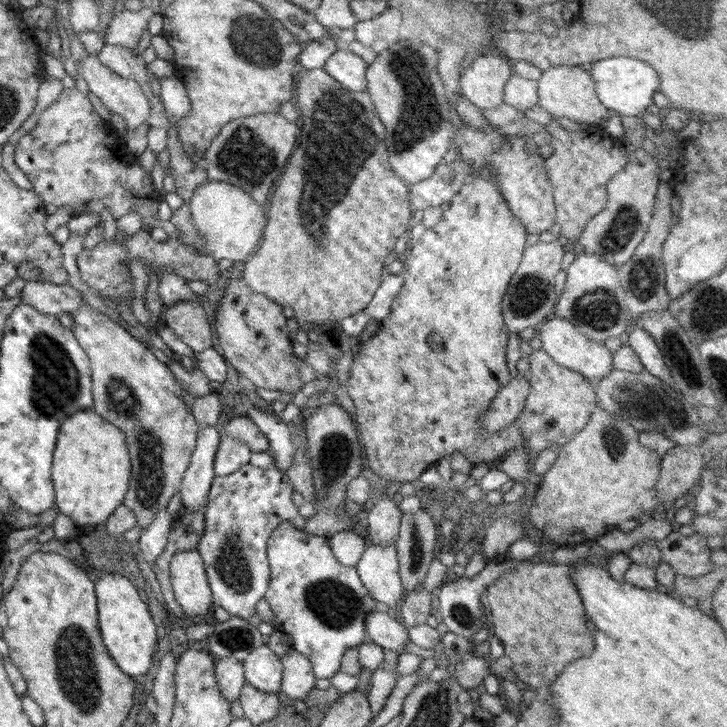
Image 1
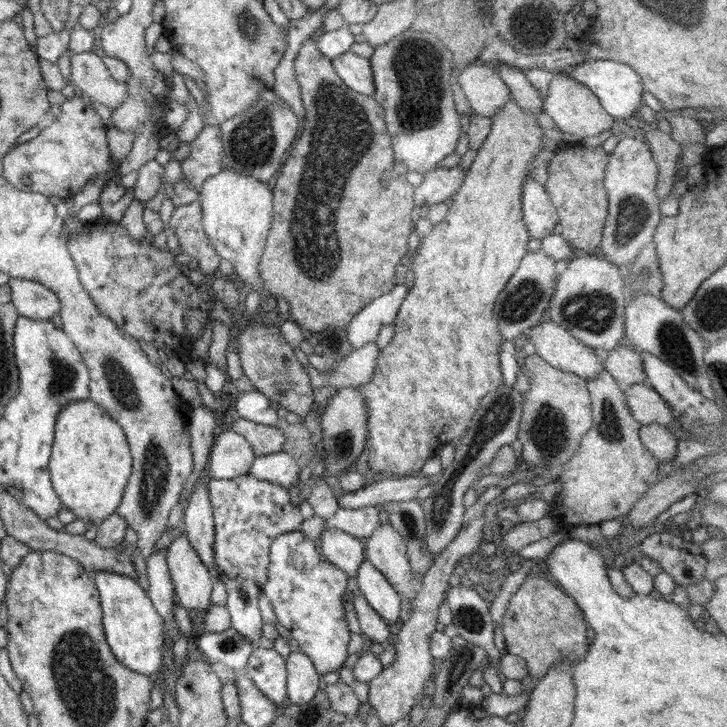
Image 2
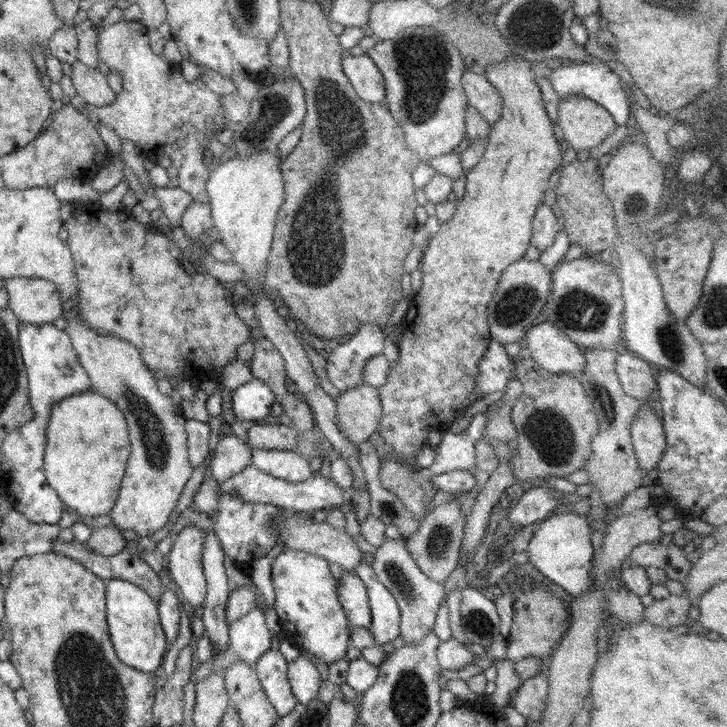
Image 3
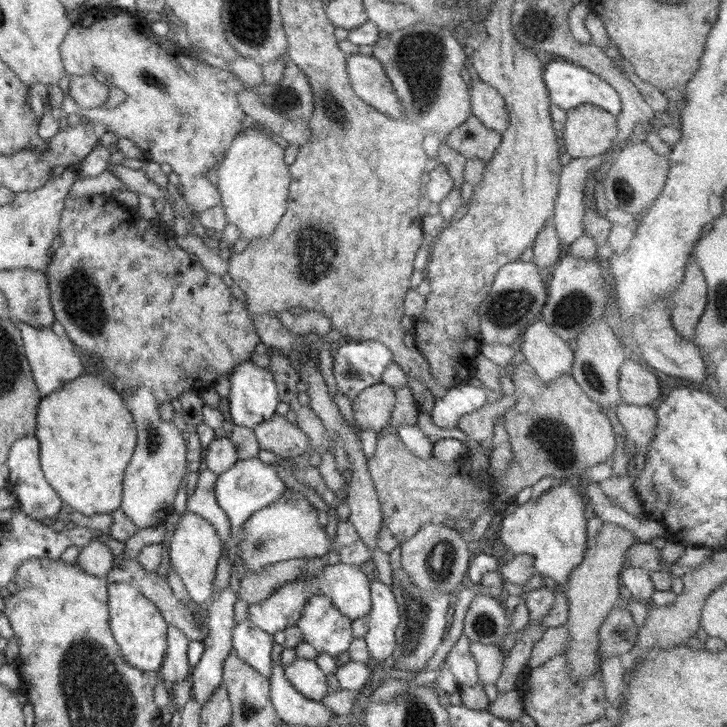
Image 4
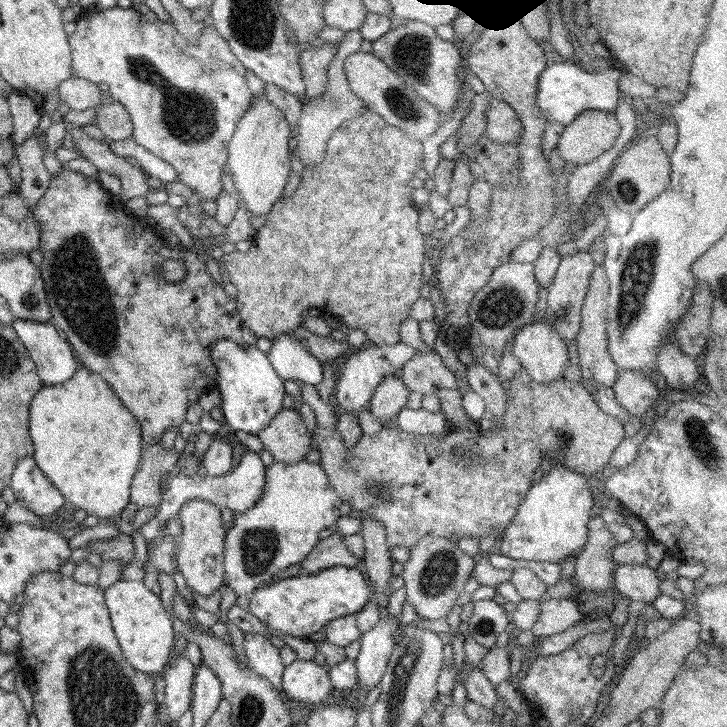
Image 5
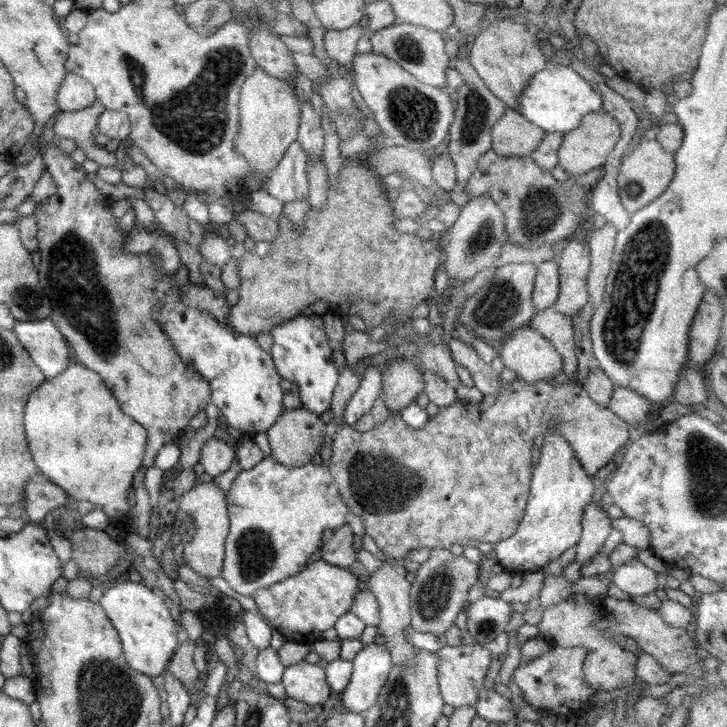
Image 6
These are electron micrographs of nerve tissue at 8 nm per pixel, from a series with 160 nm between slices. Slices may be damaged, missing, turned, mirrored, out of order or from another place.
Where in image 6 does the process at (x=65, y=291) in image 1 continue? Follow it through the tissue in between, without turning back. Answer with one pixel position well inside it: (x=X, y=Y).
(x=3, y=266)

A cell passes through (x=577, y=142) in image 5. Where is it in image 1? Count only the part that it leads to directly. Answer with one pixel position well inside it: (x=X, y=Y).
(x=567, y=91)

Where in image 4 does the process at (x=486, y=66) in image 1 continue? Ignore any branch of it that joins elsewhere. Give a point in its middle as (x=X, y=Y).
(x=488, y=105)

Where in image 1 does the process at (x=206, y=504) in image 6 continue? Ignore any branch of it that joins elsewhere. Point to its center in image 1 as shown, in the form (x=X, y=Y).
(x=189, y=580)

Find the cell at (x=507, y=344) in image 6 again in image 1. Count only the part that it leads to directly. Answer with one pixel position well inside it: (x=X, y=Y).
(x=559, y=338)

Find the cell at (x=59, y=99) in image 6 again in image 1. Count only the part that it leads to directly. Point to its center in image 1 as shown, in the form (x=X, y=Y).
(x=124, y=97)

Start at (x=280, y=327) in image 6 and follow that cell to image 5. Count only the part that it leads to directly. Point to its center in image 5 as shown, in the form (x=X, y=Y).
(x=292, y=360)

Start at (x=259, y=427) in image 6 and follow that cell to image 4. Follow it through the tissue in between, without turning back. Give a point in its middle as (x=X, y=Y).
(x=254, y=395)

